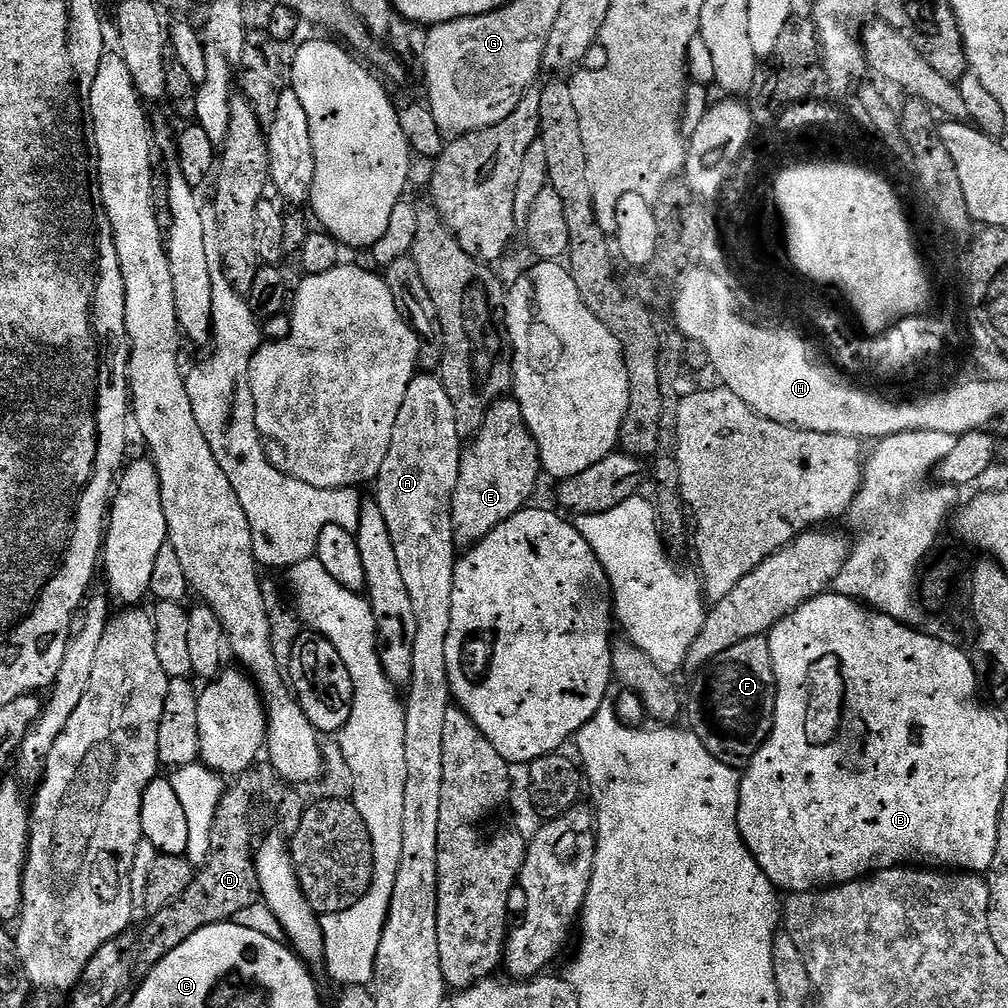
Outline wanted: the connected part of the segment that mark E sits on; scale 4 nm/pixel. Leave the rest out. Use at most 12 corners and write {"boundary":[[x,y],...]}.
{"boundary":[[514,398],[493,402],[460,458],[452,534],[476,544],[542,477]]}

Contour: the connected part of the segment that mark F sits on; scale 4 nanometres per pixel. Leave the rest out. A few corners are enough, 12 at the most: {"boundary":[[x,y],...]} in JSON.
{"boundary":[[767,635],[699,673],[690,730],[743,770],[776,713]]}

